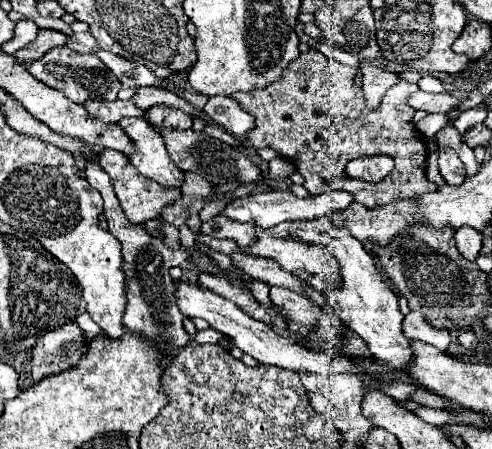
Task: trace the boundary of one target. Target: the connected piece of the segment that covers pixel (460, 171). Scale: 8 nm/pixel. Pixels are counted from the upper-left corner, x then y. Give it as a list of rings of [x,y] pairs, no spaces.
[[[439,148],[439,172],[447,184],[459,186],[465,180],[465,168],[453,148]]]

